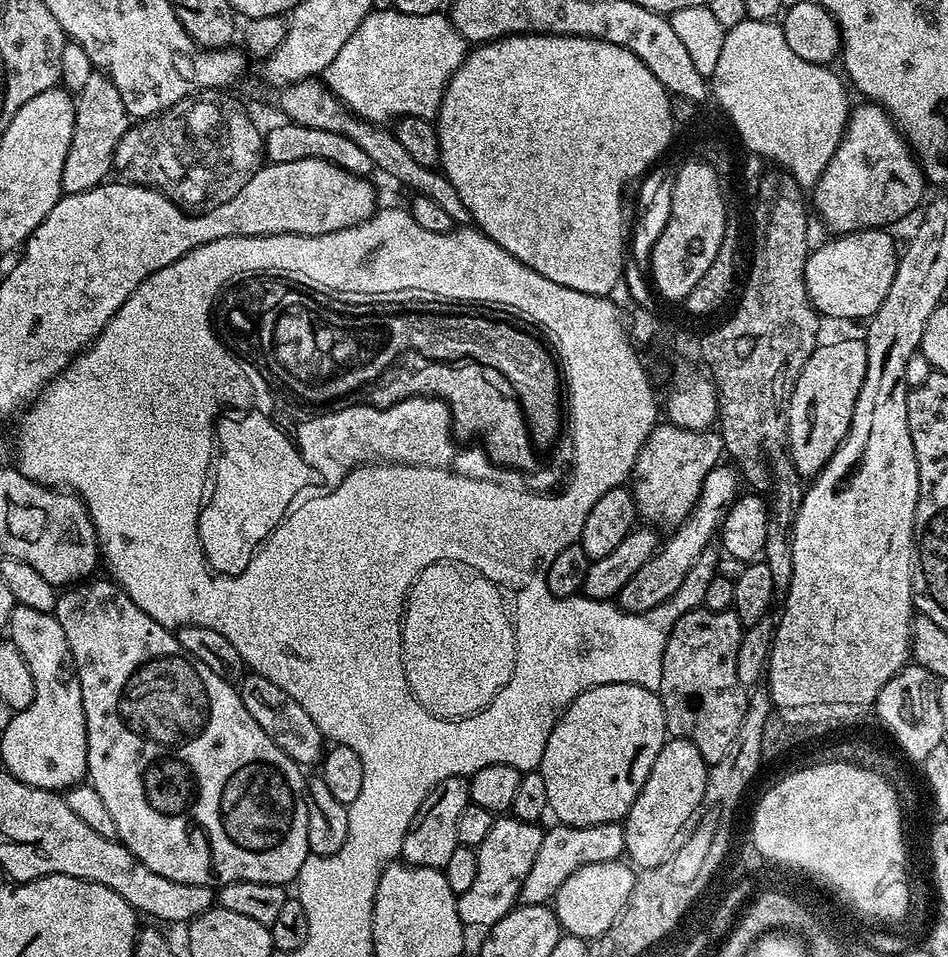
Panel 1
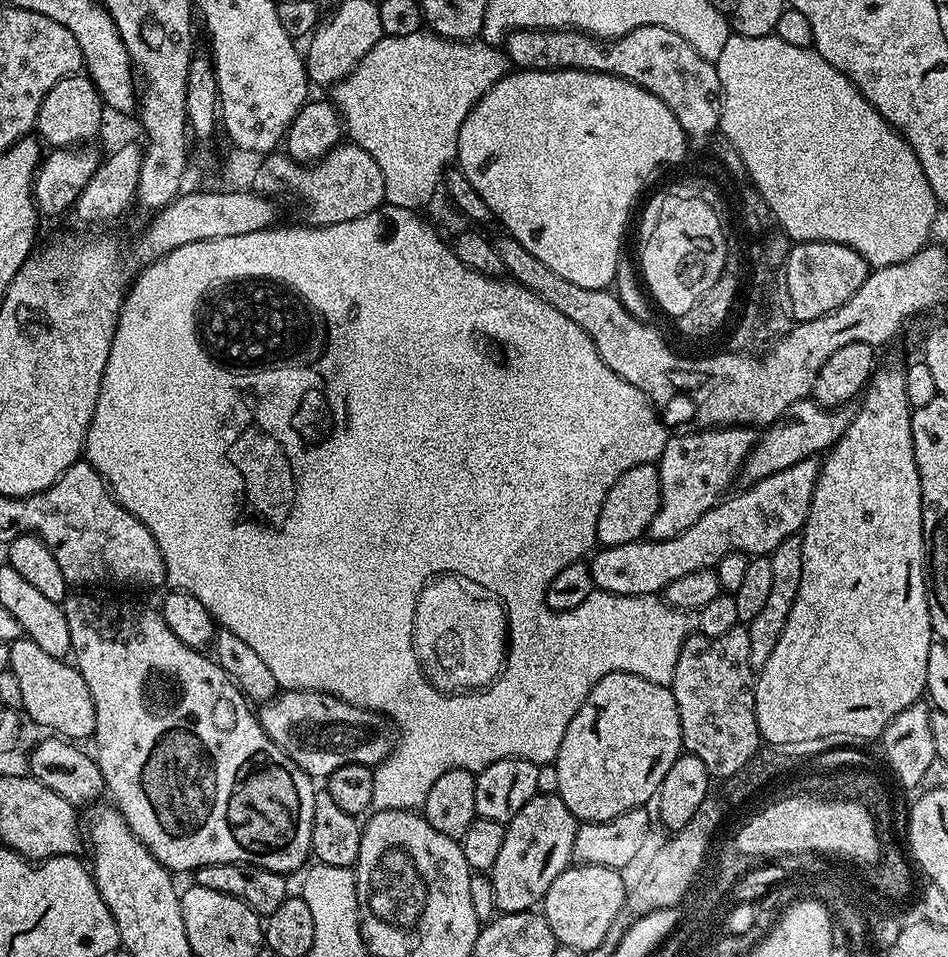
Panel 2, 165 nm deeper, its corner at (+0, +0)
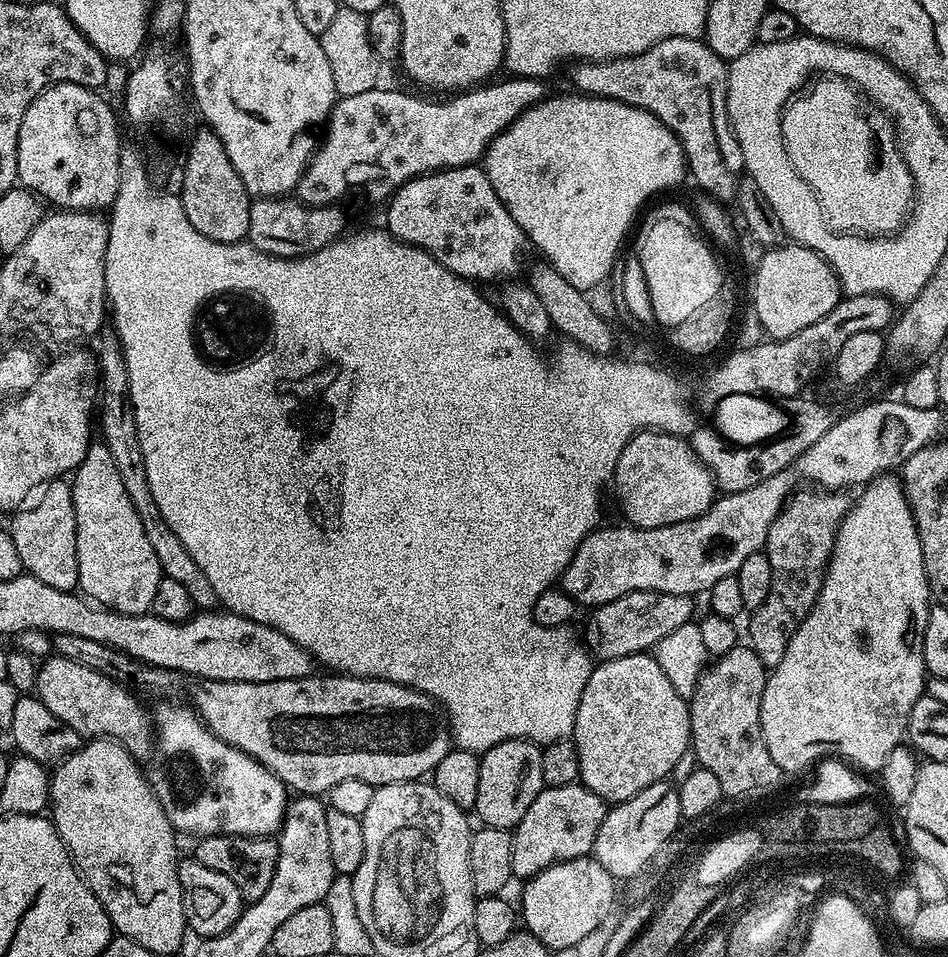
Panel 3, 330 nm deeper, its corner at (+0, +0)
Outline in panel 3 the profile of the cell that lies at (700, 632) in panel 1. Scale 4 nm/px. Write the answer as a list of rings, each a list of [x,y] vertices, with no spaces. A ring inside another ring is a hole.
[[[738,646],[726,654],[715,657],[705,667],[698,678],[696,693],[690,697],[688,713],[692,727],[691,755],[696,755],[695,763],[701,768],[710,770],[714,778],[718,778],[718,786],[722,786],[724,796],[748,796],[759,788],[772,788],[782,779],[778,762],[770,758],[770,750],[766,750],[766,742],[762,738],[760,711],[762,710],[762,690],[766,690],[769,669],[765,668],[762,658],[754,654],[747,646]]]

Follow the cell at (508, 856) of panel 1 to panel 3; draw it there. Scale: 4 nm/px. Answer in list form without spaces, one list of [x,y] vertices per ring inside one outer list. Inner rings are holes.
[[[579,782],[543,788],[512,832],[510,866],[513,877],[531,878],[555,864],[587,857],[594,846],[594,838],[598,838],[598,826],[602,826],[602,818],[606,818],[608,810],[609,805],[601,796]]]

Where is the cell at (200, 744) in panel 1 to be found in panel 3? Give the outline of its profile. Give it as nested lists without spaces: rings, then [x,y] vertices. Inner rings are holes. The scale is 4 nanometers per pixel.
[[[164,702],[161,705],[161,708],[154,712],[154,759],[151,761],[152,769],[149,767],[146,775],[149,784],[152,785],[152,792],[158,798],[173,829],[180,834],[189,832],[192,838],[202,836],[272,836],[279,833],[280,826],[284,823],[284,814],[288,811],[290,803],[290,792],[284,783],[273,772],[266,770],[266,766],[259,764],[254,757],[247,756],[242,750],[219,740],[212,731],[204,727],[204,723],[200,721],[200,717],[192,711],[191,707],[180,702]]]

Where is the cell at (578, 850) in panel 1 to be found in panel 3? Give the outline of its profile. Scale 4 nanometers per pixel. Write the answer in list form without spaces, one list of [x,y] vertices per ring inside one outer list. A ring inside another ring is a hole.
[[[660,780],[654,786],[646,786],[634,798],[613,803],[602,826],[598,826],[598,838],[594,838],[591,855],[612,875],[613,880],[622,882],[631,872],[648,866],[661,842],[672,839],[682,823],[678,787],[668,780]]]

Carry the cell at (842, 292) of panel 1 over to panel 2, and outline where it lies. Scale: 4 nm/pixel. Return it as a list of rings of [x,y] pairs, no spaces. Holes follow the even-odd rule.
[[[825,240],[796,242],[788,249],[784,260],[782,279],[788,291],[788,307],[793,321],[818,318],[833,312],[862,286],[868,277],[870,265],[853,248]]]

